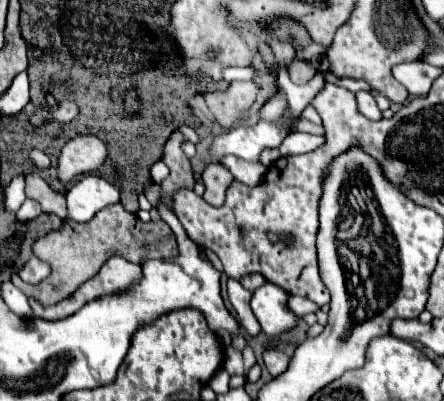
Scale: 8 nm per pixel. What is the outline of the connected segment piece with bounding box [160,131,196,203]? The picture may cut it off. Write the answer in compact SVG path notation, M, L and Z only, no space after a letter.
M174 131L164 147L164 155L162 155L162 161L170 167L170 175L160 183L160 195L166 203L172 201L172 195L184 187L194 187L194 173L192 173L192 167L190 167L190 161L188 157L182 153L180 145L184 143L186 139Z

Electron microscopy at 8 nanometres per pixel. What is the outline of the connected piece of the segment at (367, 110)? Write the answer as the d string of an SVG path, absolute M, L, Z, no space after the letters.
M361 90L356 94L358 94L358 109L360 109L362 115L366 115L366 117L372 119L372 121L382 119L382 113L380 113L380 109L378 109L375 98L372 97L370 91Z

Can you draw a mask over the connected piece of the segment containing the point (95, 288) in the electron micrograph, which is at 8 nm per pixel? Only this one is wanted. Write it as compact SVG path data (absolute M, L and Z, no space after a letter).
M110 257L108 263L104 263L104 267L98 271L98 275L84 283L70 297L52 306L43 306L32 301L32 309L38 319L59 320L73 315L84 303L96 301L104 295L118 295L128 291L140 279L142 279L140 265L130 263L122 257Z

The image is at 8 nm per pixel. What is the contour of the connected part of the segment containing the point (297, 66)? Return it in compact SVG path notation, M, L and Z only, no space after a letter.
M294 61L290 65L290 79L294 83L308 83L316 75L316 69L310 63L304 61Z

